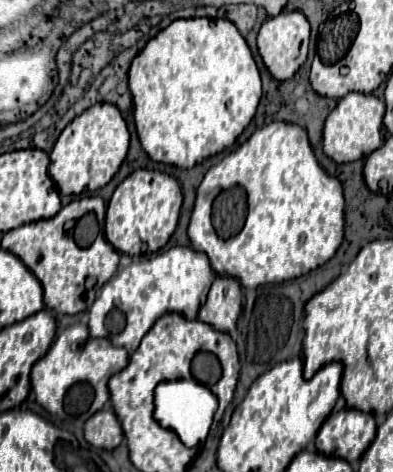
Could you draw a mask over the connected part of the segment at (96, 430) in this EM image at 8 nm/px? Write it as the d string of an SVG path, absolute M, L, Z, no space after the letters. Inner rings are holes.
M101 410L85 422L85 440L97 448L113 450L123 440L121 422L113 410Z

